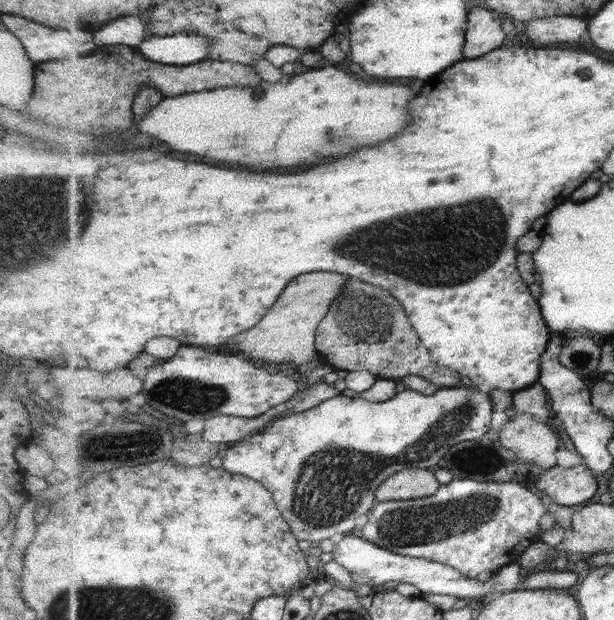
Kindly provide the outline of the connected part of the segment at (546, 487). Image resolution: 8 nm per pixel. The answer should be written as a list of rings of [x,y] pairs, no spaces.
[[[585,465],[572,469],[552,467],[538,476],[535,486],[540,495],[547,495],[554,503],[566,507],[583,504],[598,491],[596,473]]]

